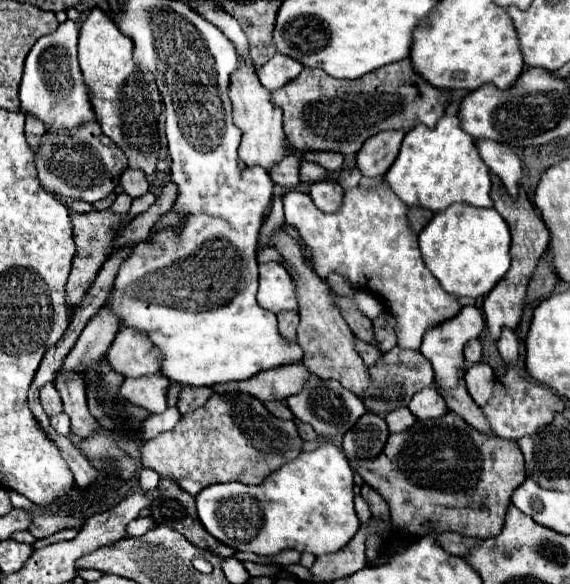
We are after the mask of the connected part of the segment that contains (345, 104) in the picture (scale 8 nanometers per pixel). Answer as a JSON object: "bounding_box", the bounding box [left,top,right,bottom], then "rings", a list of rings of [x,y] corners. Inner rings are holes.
{"bounding_box":[272,59,450,153],"rings":[[[410,59],[366,73],[358,81],[334,79],[322,69],[304,67],[288,85],[272,91],[272,103],[284,111],[284,133],[292,147],[304,151],[358,153],[364,141],[386,129],[410,131],[416,123],[434,127],[444,115],[450,91],[432,87],[414,73]]]}

